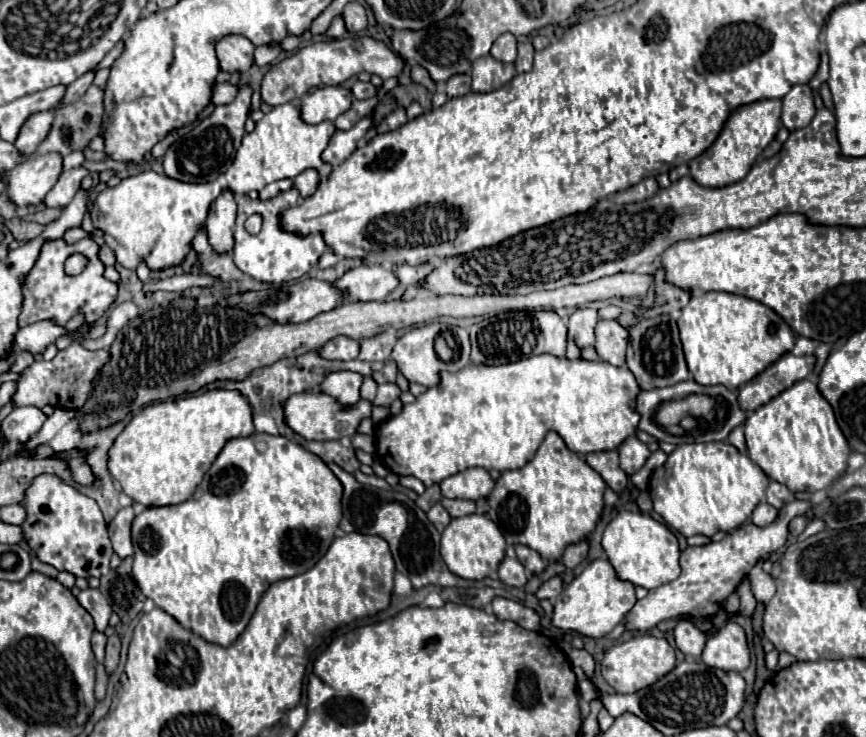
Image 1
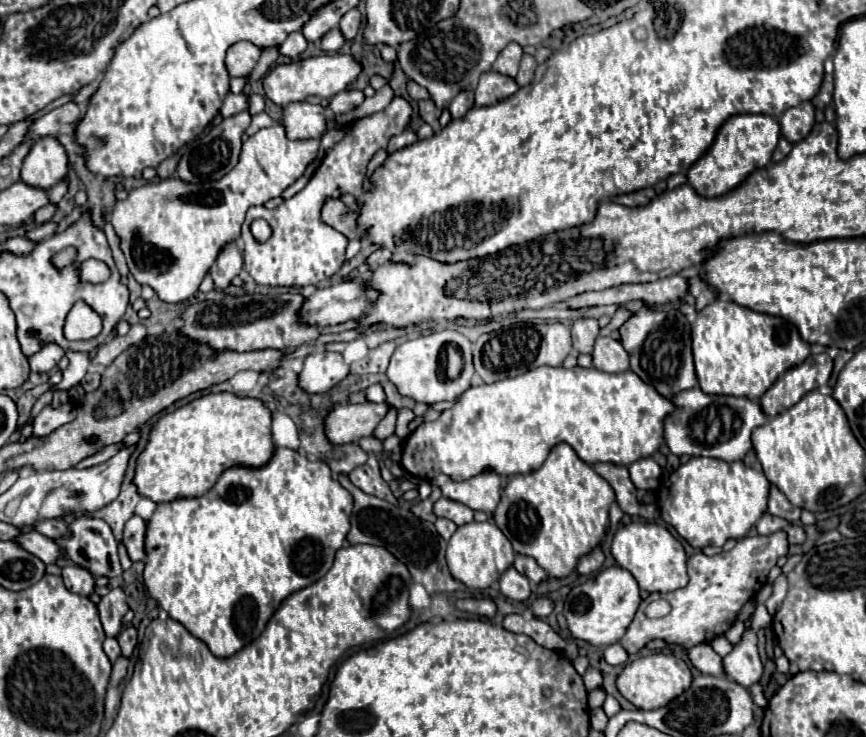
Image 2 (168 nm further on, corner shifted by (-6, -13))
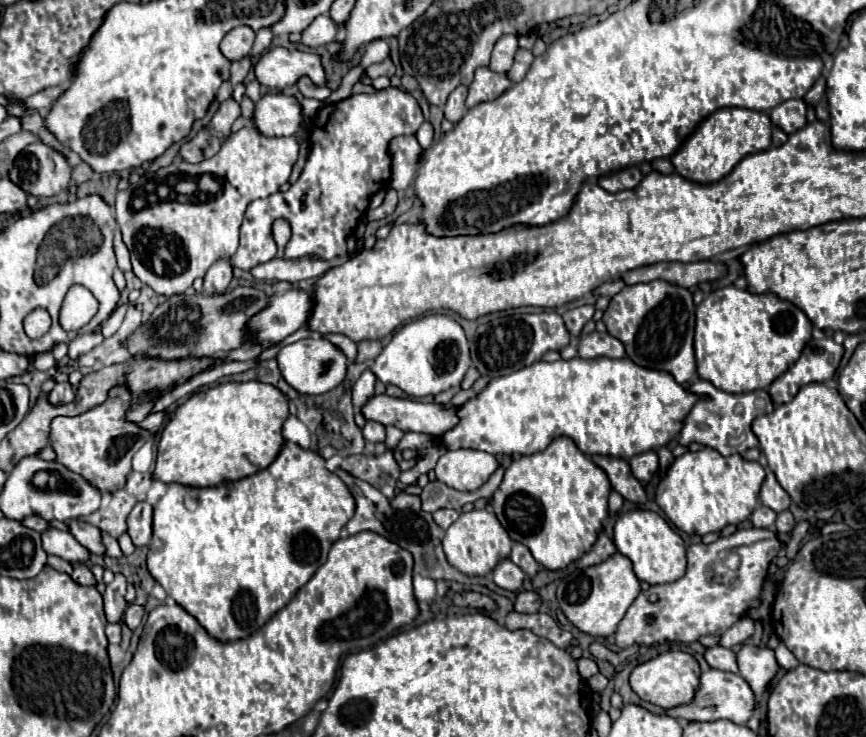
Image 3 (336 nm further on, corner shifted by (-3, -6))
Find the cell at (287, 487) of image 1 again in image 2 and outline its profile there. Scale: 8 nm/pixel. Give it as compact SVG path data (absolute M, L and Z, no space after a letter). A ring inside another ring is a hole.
M277 447L275 453L273 453L273 457L269 459L269 463L265 463L265 465L261 465L261 467L243 467L243 465L233 465L233 467L225 469L225 471L221 473L221 477L217 479L215 487L213 487L211 491L207 491L203 497L195 497L195 499L175 499L175 501L169 501L169 503L161 503L161 505L157 505L155 513L153 513L151 519L147 521L147 533L145 533L145 555L147 555L147 559L145 559L145 573L143 573L143 579L145 579L147 591L149 591L149 595L159 603L159 607L161 607L161 609L171 617L171 619L179 621L179 623L181 623L181 625L183 625L183 627L185 627L193 637L197 637L197 639L201 639L203 643L207 643L207 647L211 649L211 653L213 653L215 657L231 657L231 655L235 655L239 649L243 649L245 645L249 645L251 641L255 641L255 639L261 635L261 631L265 629L269 617L275 613L275 609L279 607L279 603L281 603L287 595L291 595L291 593L295 593L295 591L299 591L299 589L303 589L303 587L307 587L307 585L319 581L319 579L321 579L321 577L331 569L333 559L335 559L335 553L343 547L345 535L347 535L347 531L349 531L349 515L347 515L347 513L351 513L351 509L353 509L353 497L351 497L351 493L349 493L347 489L343 489L343 487L333 479L331 469L327 467L327 463L323 463L323 461L319 461L319 459L317 459L317 461L311 461L311 459L307 459L305 455L301 455L299 451L293 451L293 449Z

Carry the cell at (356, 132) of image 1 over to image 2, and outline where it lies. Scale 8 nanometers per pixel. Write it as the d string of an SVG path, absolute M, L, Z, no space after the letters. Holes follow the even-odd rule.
M395 97L387 109L373 113L369 117L357 119L349 135L345 135L345 139L339 141L325 155L315 175L295 197L285 199L275 209L251 207L247 211L245 223L241 227L243 267L255 279L255 283L281 285L281 287L305 287L305 285L315 285L323 279L329 279L339 271L339 267L345 261L347 237L321 221L319 213L321 213L323 201L327 197L339 197L341 193L353 193L355 197L361 195L369 159L375 155L377 149L387 147L393 135L407 129L409 119L411 119L411 105L405 99ZM259 217L263 217L273 227L273 235L265 243L257 243L249 231L251 221Z

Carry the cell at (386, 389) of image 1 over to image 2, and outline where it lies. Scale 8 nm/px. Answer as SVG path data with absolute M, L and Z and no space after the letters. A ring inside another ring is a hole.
M389 405L387 407L387 415L381 419L381 423L377 425L377 429L375 429L375 437L377 439L385 439L385 437L389 437L389 435L393 435L393 431L395 431L395 421L397 421L397 409L393 407L393 405Z

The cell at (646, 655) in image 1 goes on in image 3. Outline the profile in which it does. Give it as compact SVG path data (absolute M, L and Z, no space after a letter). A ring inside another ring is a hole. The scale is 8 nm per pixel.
M664 652L640 666L636 666L630 674L632 690L646 702L656 704L664 710L690 704L698 686L700 686L700 664L692 654L686 652Z

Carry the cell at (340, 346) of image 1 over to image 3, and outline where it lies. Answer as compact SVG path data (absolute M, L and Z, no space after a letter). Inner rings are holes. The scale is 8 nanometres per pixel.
M308 336L304 340L284 346L278 352L276 362L284 380L302 394L324 394L334 390L346 378L348 368L348 358L344 356L344 352L322 336Z

